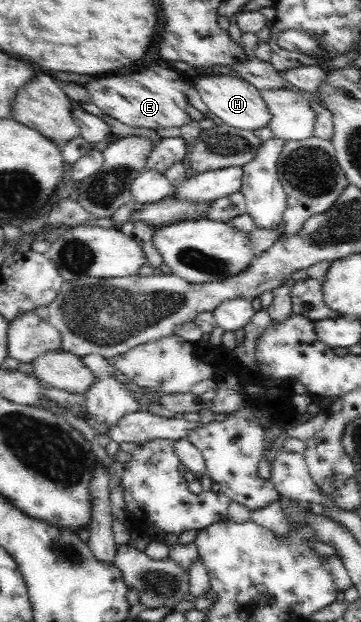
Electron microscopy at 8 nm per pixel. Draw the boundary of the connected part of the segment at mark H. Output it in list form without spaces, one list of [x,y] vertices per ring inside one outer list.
[[[213,73],[197,77],[193,83],[207,108],[215,116],[219,116],[225,125],[250,131],[267,126],[271,113],[260,95],[260,90],[248,80],[233,75]]]

